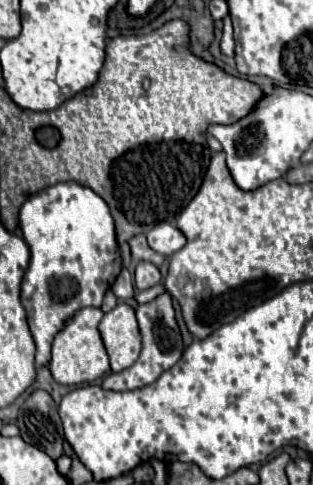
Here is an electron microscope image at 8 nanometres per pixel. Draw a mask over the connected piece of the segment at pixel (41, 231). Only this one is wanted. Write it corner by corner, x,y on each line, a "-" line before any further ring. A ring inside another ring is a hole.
74,181
56,183
52,187
46,187
34,193
20,209
20,229
24,233
24,241
30,247
30,265
22,281
22,305
28,313
28,325
36,341
36,365
46,365
50,361
52,339
62,329
64,321
82,307
102,305
102,297
106,289
114,283
116,275
122,269
122,259
120,259
116,233
114,233
114,221
112,221
108,205
92,189
80,187
-
60,287
68,287
68,291
72,293
58,297

